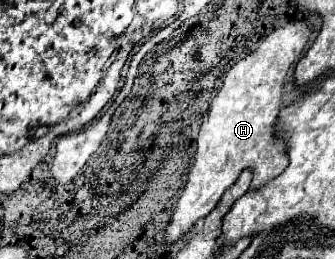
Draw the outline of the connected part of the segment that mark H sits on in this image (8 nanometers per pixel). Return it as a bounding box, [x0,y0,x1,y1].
[164,21,310,241]

